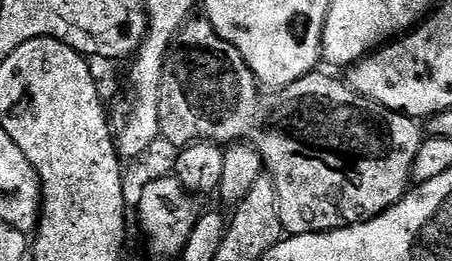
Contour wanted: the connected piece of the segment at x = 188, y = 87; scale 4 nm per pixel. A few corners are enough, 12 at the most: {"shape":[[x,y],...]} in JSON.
{"shape":[[207,18],[158,117],[176,149],[255,147],[288,235],[408,194],[422,127],[343,78],[271,93]]}

